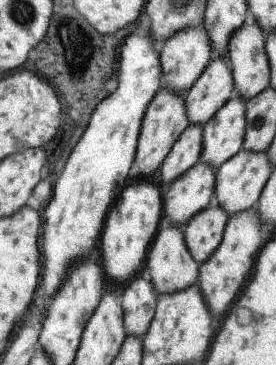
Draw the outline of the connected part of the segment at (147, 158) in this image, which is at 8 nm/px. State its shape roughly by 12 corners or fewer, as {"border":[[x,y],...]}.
{"border":[[161,88],[143,114],[133,165],[157,171],[186,128],[183,95]]}

